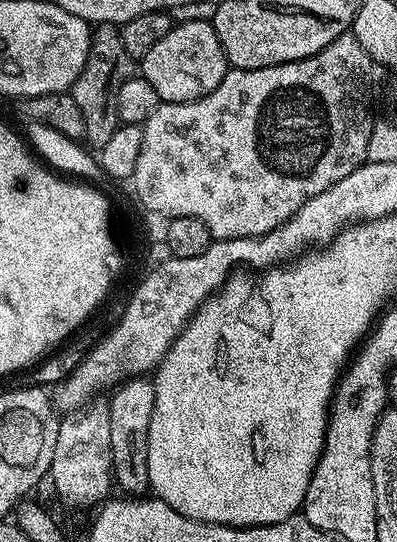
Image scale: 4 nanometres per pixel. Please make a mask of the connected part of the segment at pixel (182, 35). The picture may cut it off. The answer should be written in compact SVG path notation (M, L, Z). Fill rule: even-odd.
M209 20L174 23L163 39L155 42L155 46L151 46L149 53L139 61L140 75L155 86L155 94L159 94L166 104L200 100L223 82L226 71L225 51Z

